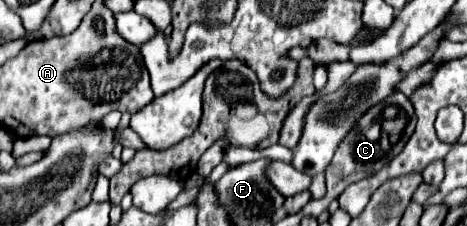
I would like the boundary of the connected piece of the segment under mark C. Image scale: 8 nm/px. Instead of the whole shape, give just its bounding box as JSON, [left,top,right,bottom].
[326,93,416,199]

